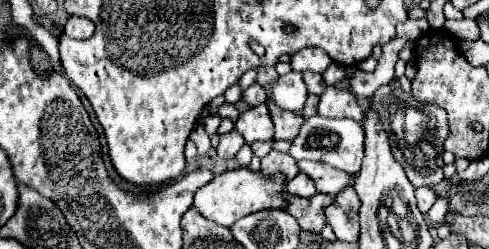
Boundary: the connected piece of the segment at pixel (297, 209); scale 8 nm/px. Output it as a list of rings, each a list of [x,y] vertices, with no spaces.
[[[284,193],[284,197],[286,197],[286,205],[282,207],[282,211],[290,213],[304,231],[312,231],[312,233],[322,231],[322,227],[326,225],[324,205],[328,205],[328,201],[332,201],[330,195],[316,193],[314,197],[304,199],[304,197],[292,197],[292,195]]]

